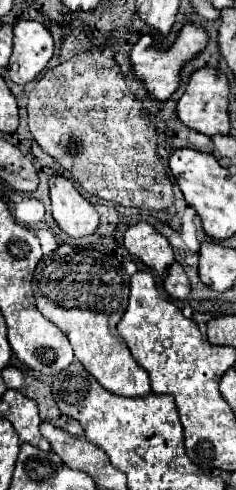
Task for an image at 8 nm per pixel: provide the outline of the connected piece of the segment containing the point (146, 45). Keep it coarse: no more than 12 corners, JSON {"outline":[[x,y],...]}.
{"outline":[[184,24],[168,48],[142,36],[132,68],[158,100],[180,86],[184,64],[204,52],[206,30]]}

